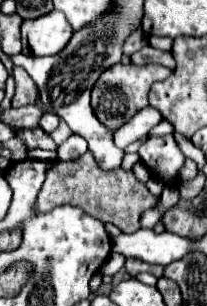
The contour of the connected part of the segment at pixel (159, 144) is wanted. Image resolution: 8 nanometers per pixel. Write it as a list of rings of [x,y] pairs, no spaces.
[[[166,135],[166,137],[148,137],[140,151],[140,161],[148,167],[150,175],[160,179],[164,185],[174,185],[178,183],[178,171],[182,169],[186,157],[180,149],[180,145],[176,143],[174,135]]]

